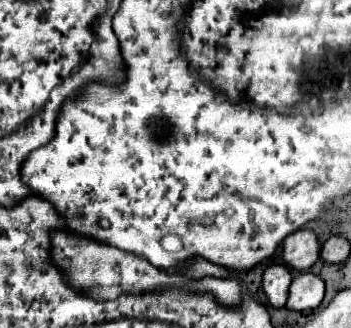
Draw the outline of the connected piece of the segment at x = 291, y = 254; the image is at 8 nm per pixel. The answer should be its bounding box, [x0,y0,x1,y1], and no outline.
[283,230,319,270]

